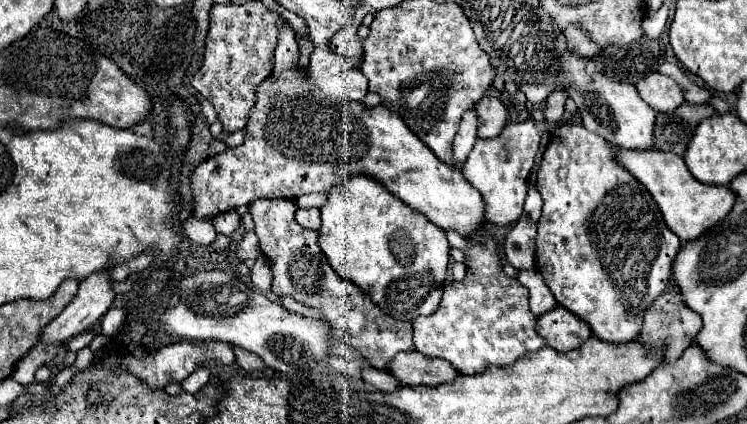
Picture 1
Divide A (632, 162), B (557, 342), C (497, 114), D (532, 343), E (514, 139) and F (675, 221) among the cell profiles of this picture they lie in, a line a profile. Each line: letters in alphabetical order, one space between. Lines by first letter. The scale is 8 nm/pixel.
A F
B
C
D
E

